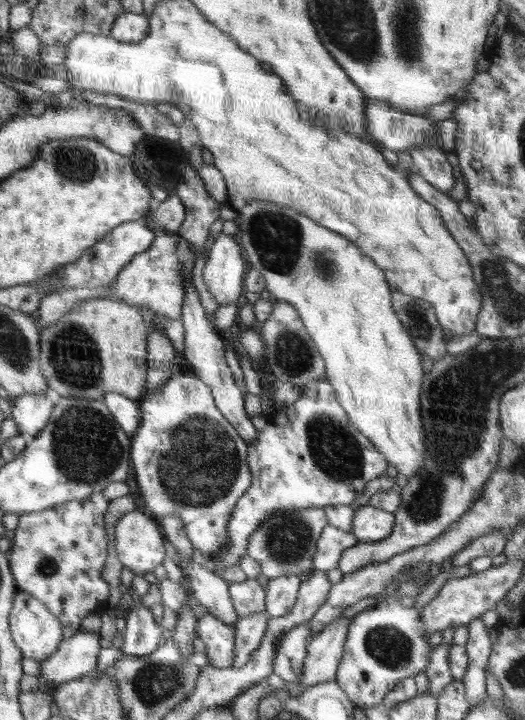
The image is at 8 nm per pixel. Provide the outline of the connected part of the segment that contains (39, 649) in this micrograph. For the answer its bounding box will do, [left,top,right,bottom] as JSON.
[9,591,65,661]

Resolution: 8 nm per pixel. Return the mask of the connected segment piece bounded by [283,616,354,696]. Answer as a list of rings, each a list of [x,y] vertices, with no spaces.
[[[340,616],[320,634],[313,636],[310,643],[307,643],[307,655],[303,660],[303,674],[299,678],[299,685],[286,683],[283,690],[287,694],[298,696],[309,686],[335,680],[352,620],[353,616]]]

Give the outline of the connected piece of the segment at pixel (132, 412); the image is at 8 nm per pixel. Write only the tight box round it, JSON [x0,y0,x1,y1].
[101,392,141,437]

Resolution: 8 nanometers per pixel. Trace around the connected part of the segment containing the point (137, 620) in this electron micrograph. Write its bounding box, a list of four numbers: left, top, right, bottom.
[122,602,164,657]

